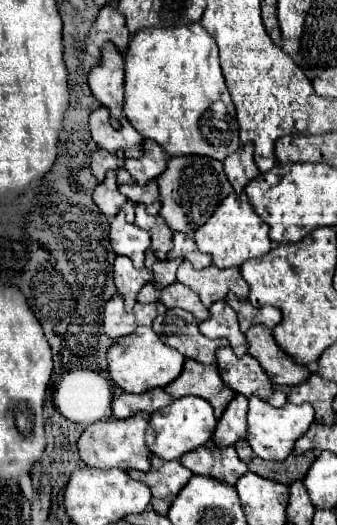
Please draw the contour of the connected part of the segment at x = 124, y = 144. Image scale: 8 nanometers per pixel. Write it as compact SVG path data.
M100 106L90 114L90 134L92 134L92 140L108 152L124 150L126 158L142 156L144 138L136 132L136 128L128 120L124 120L124 126L120 130L112 128L108 108L104 106Z

